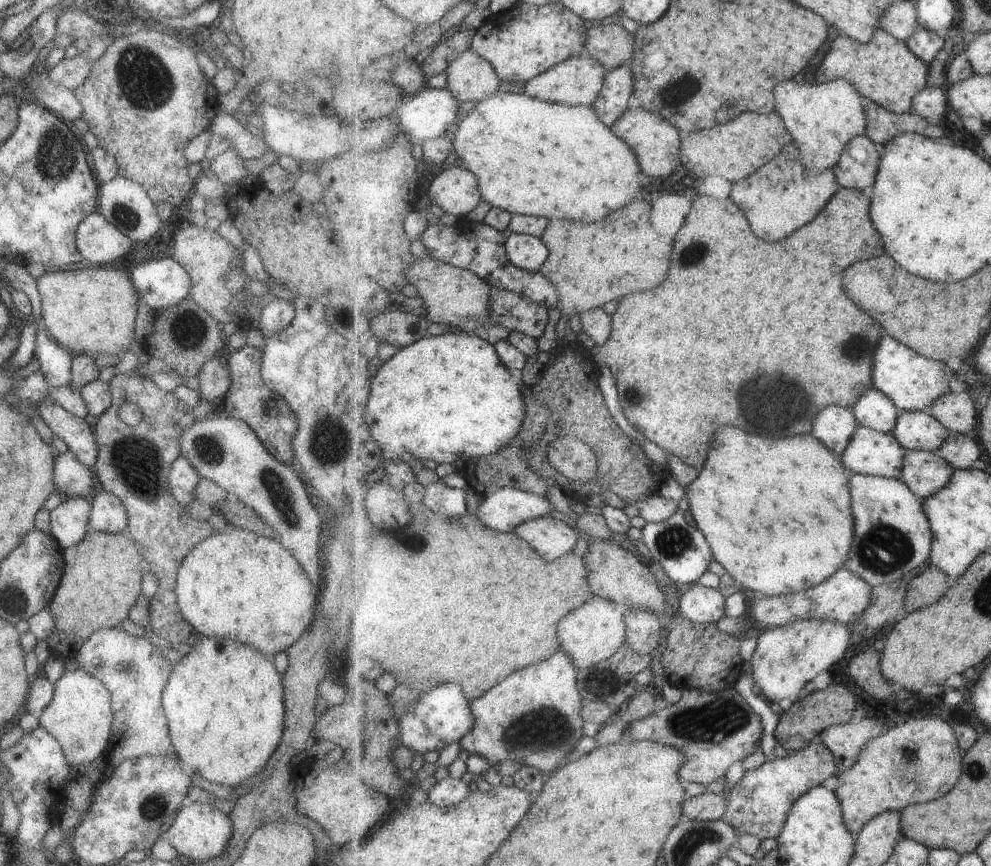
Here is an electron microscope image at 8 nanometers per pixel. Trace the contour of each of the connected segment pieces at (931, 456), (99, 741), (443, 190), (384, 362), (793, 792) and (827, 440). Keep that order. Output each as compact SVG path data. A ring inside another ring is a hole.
M909 450L900 479L924 500L941 492L955 471L956 468L936 451Z
M81 668L65 670L53 685L53 696L39 715L38 725L43 727L61 747L68 764L87 765L107 749L111 738L111 696L107 688L83 672Z
M465 167L443 169L428 188L430 201L455 217L467 216L483 200L479 178Z
M467 333L427 335L409 346L379 354L372 379L366 419L373 436L392 459L434 460L453 464L457 458L487 456L507 446L527 422L528 388L519 372L509 370L494 344Z
M809 743L796 753L764 762L754 770L747 771L732 789L725 792L729 810L723 819L741 835L753 834L763 841L779 838L795 802L808 790L833 776L835 770L838 771L838 759L824 743Z
M831 405L823 408L813 423L812 435L840 455L847 450L859 422L852 408Z

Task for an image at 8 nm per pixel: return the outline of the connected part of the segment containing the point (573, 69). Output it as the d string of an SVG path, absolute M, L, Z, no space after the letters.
M583 54L578 57L568 58L557 66L553 66L525 83L524 92L535 98L551 101L554 103L565 103L568 105L585 105L592 107L595 100L599 98L599 92L603 90L607 68L599 60Z

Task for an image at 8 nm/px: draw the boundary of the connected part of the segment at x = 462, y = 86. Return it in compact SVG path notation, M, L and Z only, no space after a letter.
M472 49L463 52L459 58L451 61L445 72L447 74L447 88L457 100L461 102L474 101L480 102L487 99L495 92L499 86L500 78L494 69L494 66L480 54Z

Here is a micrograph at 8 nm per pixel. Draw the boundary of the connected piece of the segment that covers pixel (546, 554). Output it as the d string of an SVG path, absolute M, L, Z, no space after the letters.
M551 515L522 522L514 532L523 540L531 542L531 546L547 562L553 562L571 552L579 540L579 530L576 527Z

